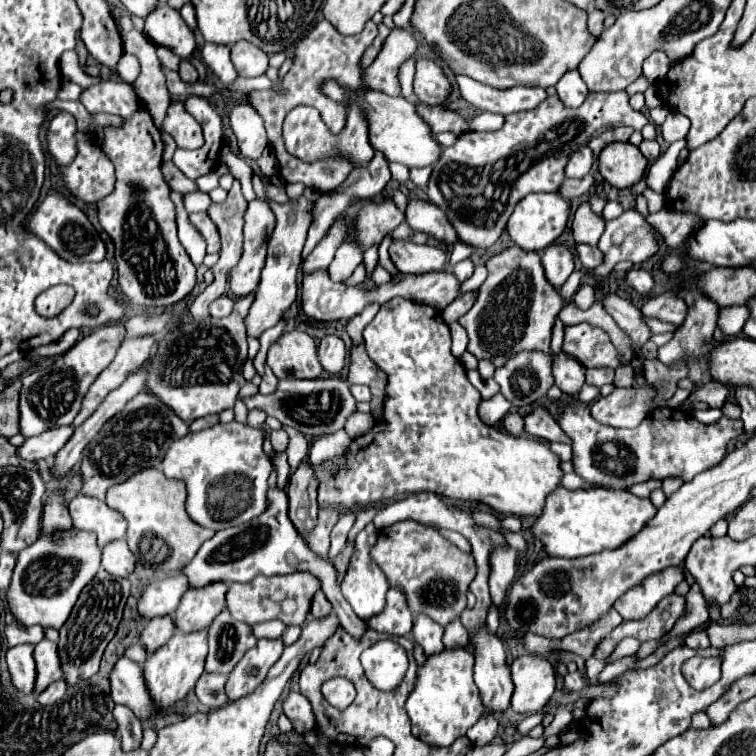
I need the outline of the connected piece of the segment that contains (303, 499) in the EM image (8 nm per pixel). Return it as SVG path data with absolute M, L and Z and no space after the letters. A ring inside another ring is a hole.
M302 460L290 478L290 520L300 534L310 532L316 526L318 516L318 478L312 466Z

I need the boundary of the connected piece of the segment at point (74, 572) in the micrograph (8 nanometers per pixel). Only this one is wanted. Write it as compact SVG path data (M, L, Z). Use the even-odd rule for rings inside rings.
M68 528L58 534L40 534L38 540L24 548L16 558L16 568L8 588L8 602L14 618L24 626L40 624L44 628L62 628L76 604L82 588L100 568L102 548L94 532Z

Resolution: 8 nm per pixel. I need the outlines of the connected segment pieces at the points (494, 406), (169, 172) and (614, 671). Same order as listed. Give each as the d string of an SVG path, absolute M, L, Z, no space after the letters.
M499 392L496 396L480 402L480 406L478 406L478 416L480 416L480 420L482 420L484 424L496 426L510 410L512 410L512 404Z
M164 164L162 170L164 170L164 178L166 178L166 182L170 184L172 190L178 190L178 192L182 192L182 194L198 192L196 182L188 180L188 178L186 178L186 176L184 176L184 174L174 166L174 164Z
M626 656L626 658L620 658L620 660L616 660L616 662L612 662L612 664L608 664L600 674L598 674L598 682L608 682L608 680L614 680L616 676L620 676L620 674L624 674L626 670L630 670L630 668L634 668L634 664L636 664L636 660L634 660L634 656Z

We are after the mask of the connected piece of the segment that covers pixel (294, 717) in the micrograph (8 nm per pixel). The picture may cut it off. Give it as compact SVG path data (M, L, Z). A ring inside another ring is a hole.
M288 692L288 696L282 702L282 712L288 716L288 720L294 724L294 730L298 734L312 730L316 724L316 718L312 714L310 702L300 692Z

